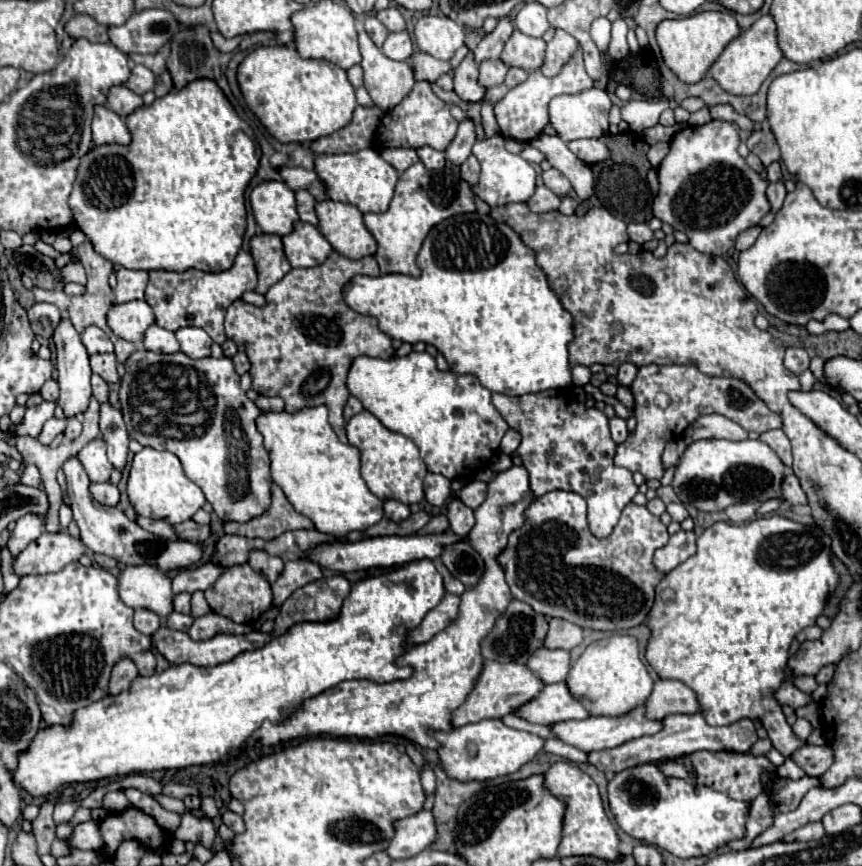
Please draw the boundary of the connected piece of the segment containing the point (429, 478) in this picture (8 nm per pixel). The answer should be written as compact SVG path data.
M428 473L424 477L424 497L430 505L436 505L436 507L442 507L452 495L452 489L450 489L450 481L442 475L436 475L436 473Z

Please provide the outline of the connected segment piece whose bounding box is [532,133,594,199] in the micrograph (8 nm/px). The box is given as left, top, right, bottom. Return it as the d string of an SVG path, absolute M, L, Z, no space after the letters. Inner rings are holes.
M542 133L542 137L538 137L538 141L532 141L532 145L546 155L546 159L550 161L550 165L554 169L558 169L560 173L564 173L570 179L570 183L580 199L588 199L592 195L592 191L594 191L592 169L584 161L580 161L560 137L550 137L550 135Z

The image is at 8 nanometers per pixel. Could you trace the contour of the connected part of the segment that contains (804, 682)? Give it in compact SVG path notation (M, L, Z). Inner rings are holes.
M796 677L794 679L794 685L800 689L800 691L804 691L804 693L812 693L816 687L818 687L818 683L816 683L816 679L814 677Z

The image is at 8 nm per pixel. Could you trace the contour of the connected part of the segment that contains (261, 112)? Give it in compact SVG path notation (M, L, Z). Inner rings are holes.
M260 47L238 67L238 83L246 105L280 143L308 145L332 135L352 121L356 93L344 69L328 61L302 59L292 47Z

